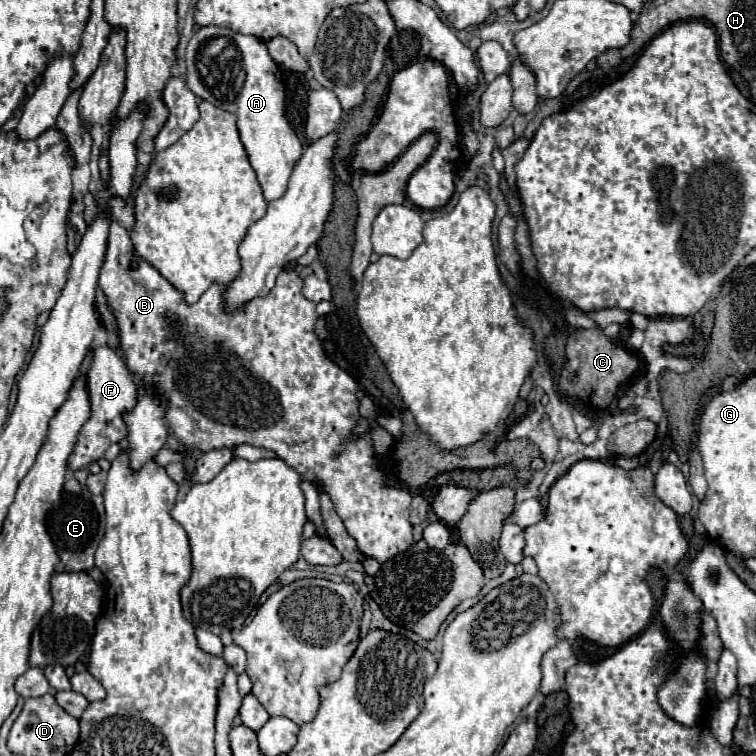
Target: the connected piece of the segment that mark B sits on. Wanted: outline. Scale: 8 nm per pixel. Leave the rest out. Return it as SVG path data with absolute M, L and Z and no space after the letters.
M113 220L105 262L99 272L99 286L117 318L129 370L137 382L157 386L161 398L167 400L169 410L165 420L179 442L203 452L233 448L239 444L273 450L305 480L323 486L349 536L355 538L361 554L385 562L397 552L411 548L411 494L387 486L383 468L373 452L371 432L359 436L353 434L353 428L361 420L357 400L359 386L345 370L325 356L321 340L315 334L315 302L303 296L303 280L295 270L283 270L277 276L275 288L265 298L251 300L243 312L225 314L221 310L221 292L225 288L221 284L213 284L197 304L189 306L183 302L179 290L175 290L151 264L137 256L129 232Z

